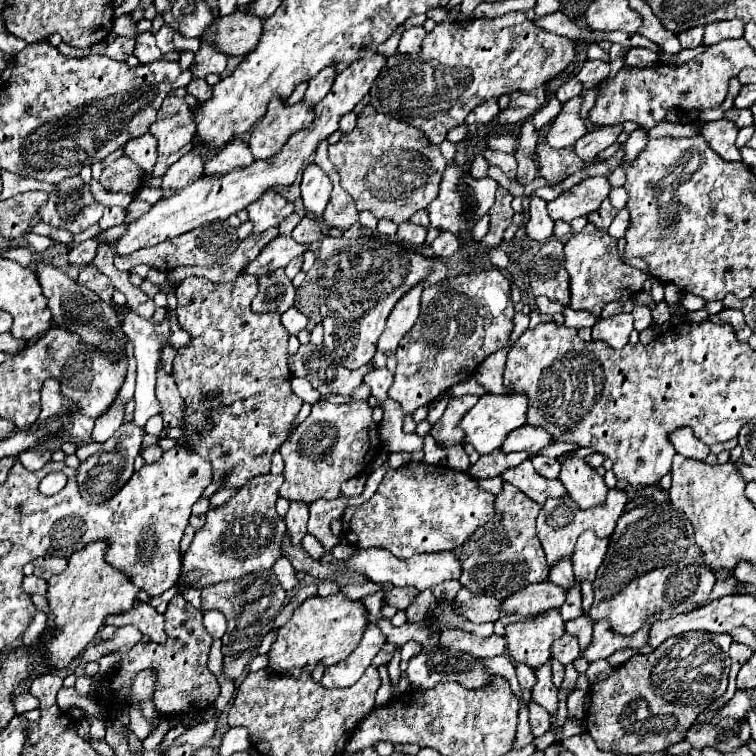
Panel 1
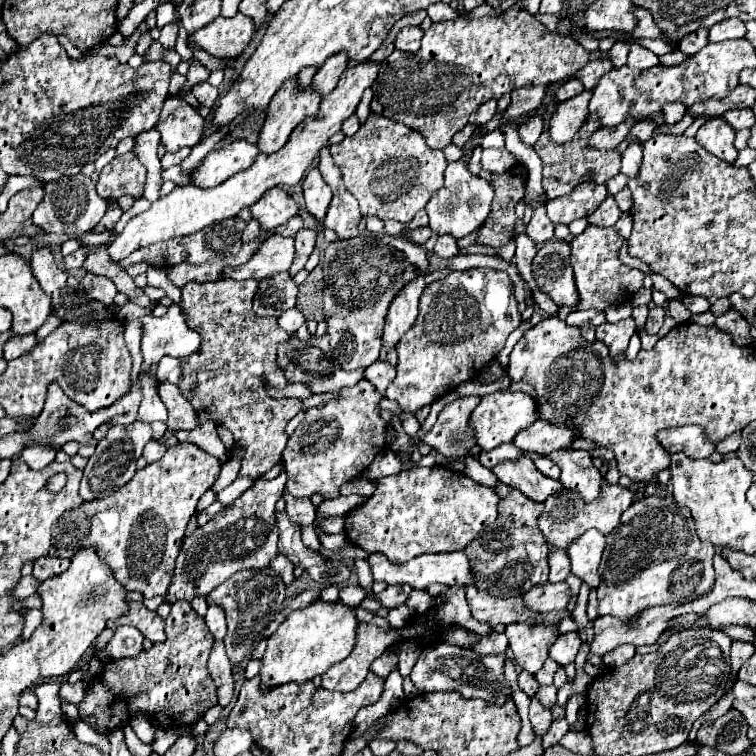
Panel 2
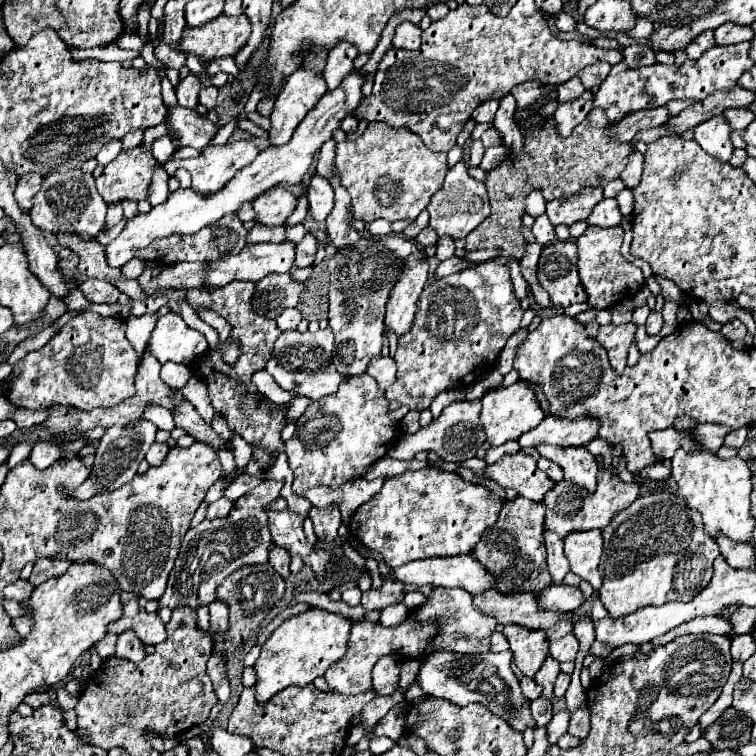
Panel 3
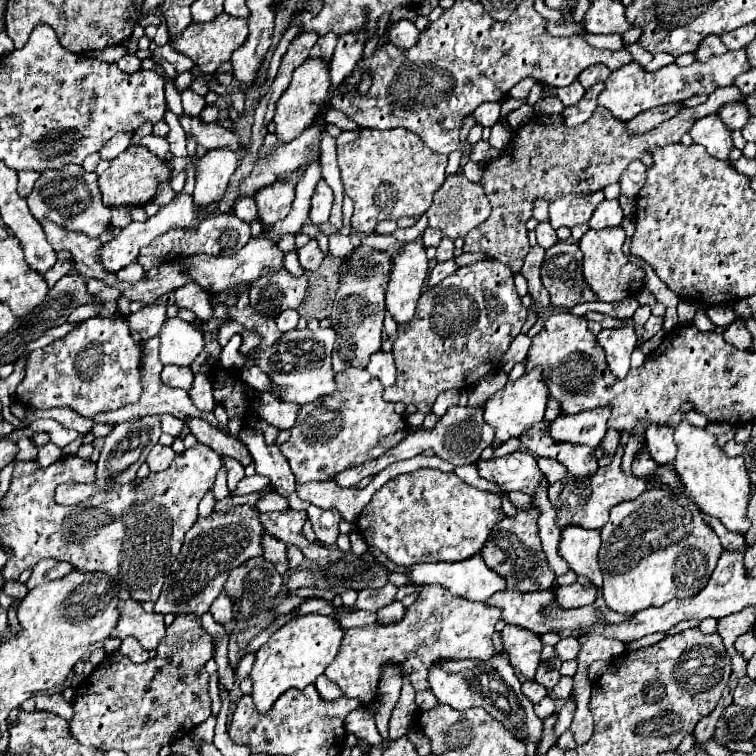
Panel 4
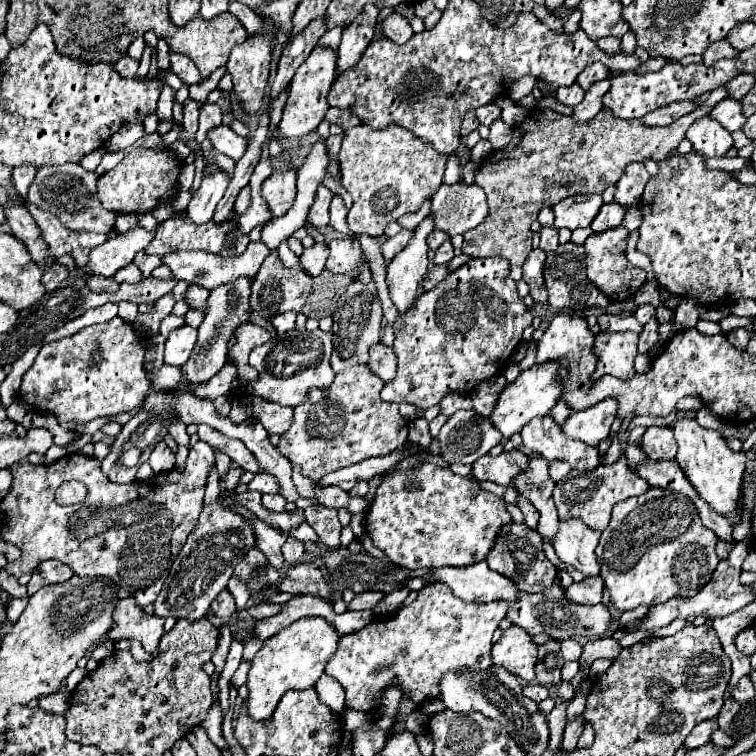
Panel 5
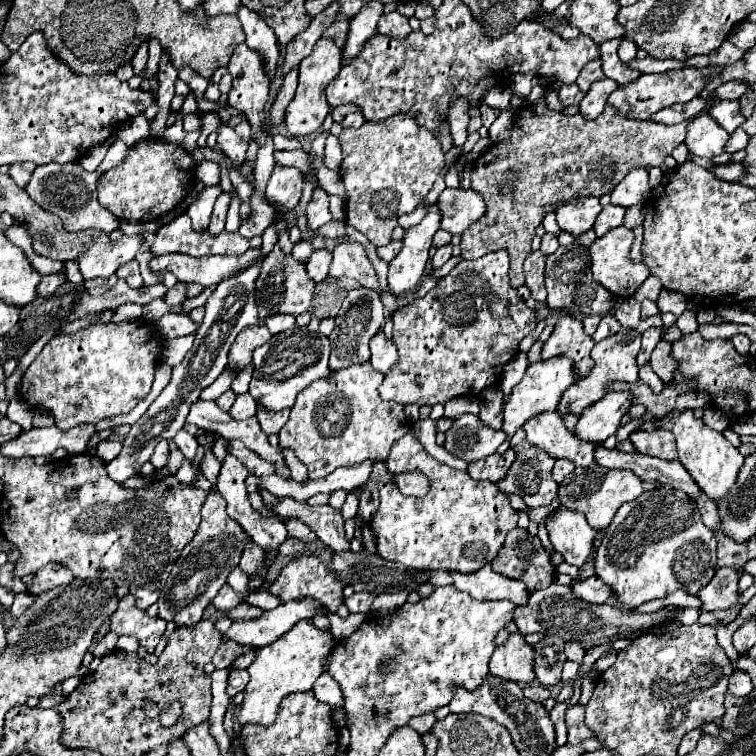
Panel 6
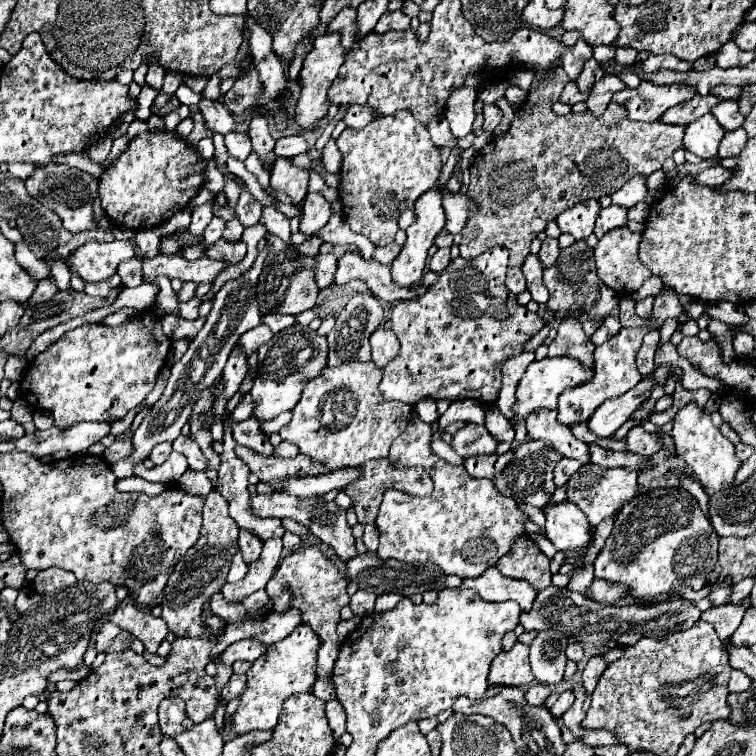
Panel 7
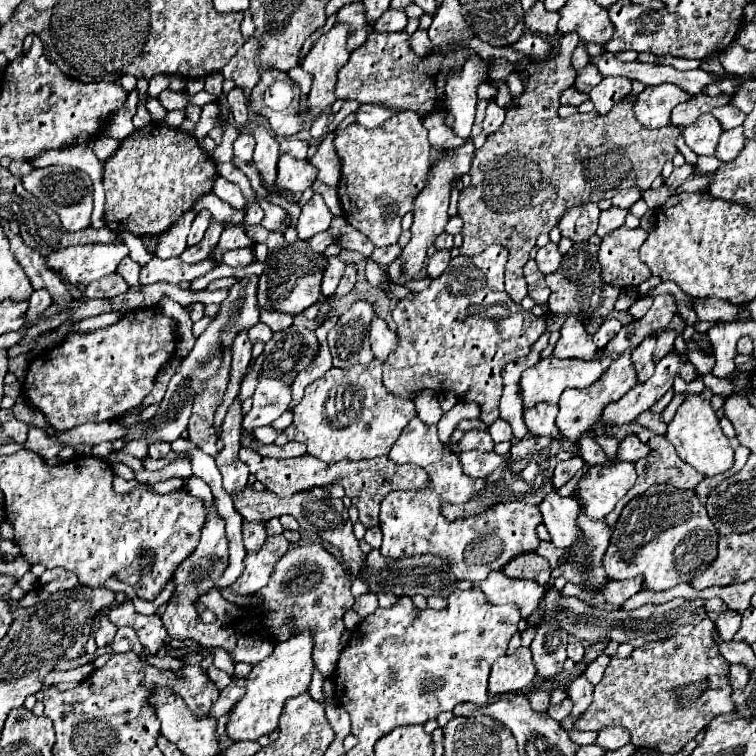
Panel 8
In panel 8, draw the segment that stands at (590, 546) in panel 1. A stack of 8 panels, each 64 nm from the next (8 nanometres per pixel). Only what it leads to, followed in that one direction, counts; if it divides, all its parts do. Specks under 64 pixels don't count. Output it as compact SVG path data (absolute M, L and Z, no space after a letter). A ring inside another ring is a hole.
M552 488L544 500L540 502L540 512L544 516L544 526L552 536L552 544L558 548L566 548L576 542L578 528L578 502L574 498L564 498Z

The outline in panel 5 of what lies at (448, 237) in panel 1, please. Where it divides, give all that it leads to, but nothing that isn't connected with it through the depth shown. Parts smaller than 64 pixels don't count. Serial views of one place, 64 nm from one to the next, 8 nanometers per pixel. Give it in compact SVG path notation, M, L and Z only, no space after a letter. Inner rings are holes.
M446 240L438 250L436 250L436 256L434 256L434 264L436 266L440 266L440 264L446 264L446 262L450 262L452 260L452 256L454 256L454 250L452 250L452 244L450 244L450 240Z

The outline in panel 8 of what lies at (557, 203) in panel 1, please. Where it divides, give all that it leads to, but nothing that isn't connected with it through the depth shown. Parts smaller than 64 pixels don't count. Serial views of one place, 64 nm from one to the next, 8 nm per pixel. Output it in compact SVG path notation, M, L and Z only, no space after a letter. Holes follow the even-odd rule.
M584 204L578 208L568 208L560 220L560 232L572 242L588 242L596 234L600 210L596 204Z

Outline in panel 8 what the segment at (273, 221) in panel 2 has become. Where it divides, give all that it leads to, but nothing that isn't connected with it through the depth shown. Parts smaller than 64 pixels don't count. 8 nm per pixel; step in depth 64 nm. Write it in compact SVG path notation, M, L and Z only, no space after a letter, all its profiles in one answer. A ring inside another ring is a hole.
M288 154L280 156L278 162L278 186L290 192L304 192L314 184L318 170L308 160L296 160Z

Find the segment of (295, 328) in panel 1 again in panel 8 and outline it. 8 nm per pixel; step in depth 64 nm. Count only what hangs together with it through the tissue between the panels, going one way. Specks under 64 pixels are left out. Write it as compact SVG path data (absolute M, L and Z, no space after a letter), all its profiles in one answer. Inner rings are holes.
M260 310L260 322L268 324L272 332L280 332L292 326L292 316L284 312L274 312L274 310Z

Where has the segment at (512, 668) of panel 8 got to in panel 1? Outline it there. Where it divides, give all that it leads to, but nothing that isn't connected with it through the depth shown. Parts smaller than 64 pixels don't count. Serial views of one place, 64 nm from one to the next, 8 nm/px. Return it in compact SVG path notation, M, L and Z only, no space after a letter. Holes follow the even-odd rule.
M548 610L544 616L528 622L506 626L506 642L514 662L524 662L538 670L550 660L550 646L564 634L564 620L558 610Z

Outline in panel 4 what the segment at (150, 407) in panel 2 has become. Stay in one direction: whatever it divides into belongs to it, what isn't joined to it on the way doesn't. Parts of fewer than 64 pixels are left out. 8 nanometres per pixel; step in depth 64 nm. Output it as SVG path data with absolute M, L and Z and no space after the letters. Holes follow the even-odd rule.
M170 414L160 416L160 420L162 420L162 430L164 430L164 432L168 432L168 434L174 436L174 438L180 438L182 428L184 428L184 422L182 422L182 420L178 420L178 418L170 416Z

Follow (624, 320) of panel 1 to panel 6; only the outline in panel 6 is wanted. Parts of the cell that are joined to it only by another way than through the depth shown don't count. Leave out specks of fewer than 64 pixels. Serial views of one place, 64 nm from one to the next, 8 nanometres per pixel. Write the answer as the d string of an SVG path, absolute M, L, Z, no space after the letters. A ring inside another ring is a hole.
M622 328L614 336L608 336L602 342L598 342L592 348L592 358L596 360L596 366L592 368L592 372L586 378L576 382L574 386L570 386L566 390L566 394L562 394L562 398L558 402L560 414L580 416L584 412L584 408L596 404L598 400L602 400L606 396L606 388L610 384L614 384L614 382L628 382L628 384L636 382L638 380L638 366L636 366L638 352L640 352L640 332L630 330L630 328Z

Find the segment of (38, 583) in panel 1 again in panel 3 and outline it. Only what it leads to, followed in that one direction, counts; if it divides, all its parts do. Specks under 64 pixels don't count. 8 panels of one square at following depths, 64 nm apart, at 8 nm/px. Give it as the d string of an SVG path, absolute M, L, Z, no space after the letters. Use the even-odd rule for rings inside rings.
M18 580L18 582L8 584L8 586L4 588L4 596L22 602L22 600L26 600L26 598L32 594L32 590L34 590L34 588L30 586L28 580Z

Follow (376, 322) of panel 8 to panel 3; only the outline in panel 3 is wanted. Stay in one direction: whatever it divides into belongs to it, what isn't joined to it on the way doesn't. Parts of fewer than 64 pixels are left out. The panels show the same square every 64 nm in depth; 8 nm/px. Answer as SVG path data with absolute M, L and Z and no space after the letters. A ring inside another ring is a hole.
M376 356L368 364L366 374L370 374L378 382L378 386L382 390L386 390L394 382L394 378L396 378L396 364L394 364L394 360L390 356Z

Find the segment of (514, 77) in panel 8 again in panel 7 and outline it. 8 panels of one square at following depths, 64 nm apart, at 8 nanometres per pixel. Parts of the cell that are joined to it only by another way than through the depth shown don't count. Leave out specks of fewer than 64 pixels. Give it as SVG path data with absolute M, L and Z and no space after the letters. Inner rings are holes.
M510 85L505 97L512 104L513 107L521 106L527 98L527 92L517 85Z

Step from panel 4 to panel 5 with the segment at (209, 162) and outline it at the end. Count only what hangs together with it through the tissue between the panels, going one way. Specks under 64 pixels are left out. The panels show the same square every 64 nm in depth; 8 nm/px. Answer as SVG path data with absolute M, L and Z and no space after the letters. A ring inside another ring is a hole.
M210 164L210 166L216 168L216 172L212 176L202 178L202 184L200 184L198 192L192 196L192 200L190 200L188 208L186 208L188 218L194 224L204 224L204 222L210 222L212 220L214 208L220 202L220 198L224 196L226 186L230 182L226 172L222 172L216 164Z

